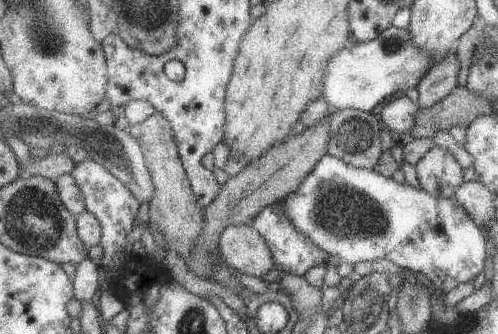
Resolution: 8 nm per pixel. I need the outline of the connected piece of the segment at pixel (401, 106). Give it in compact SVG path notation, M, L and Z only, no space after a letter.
M396 97L382 107L382 122L395 136L406 134L413 129L419 106L406 97Z

